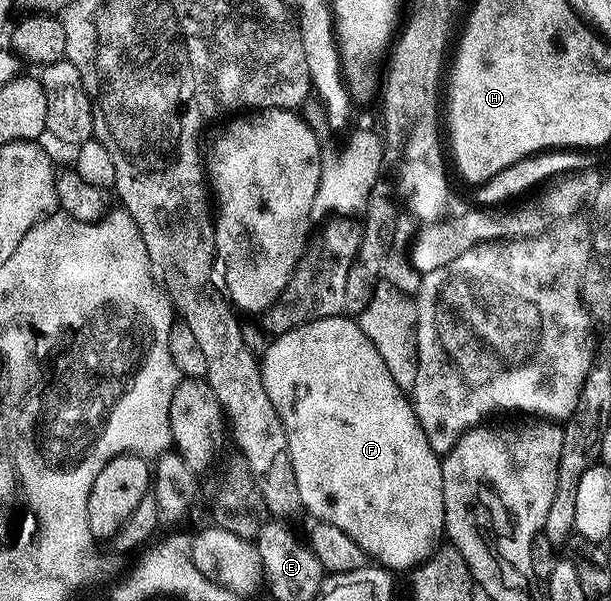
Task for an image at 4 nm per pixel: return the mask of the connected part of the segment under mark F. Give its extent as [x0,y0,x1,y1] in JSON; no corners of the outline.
[261,315,444,571]

